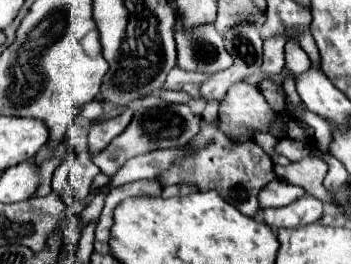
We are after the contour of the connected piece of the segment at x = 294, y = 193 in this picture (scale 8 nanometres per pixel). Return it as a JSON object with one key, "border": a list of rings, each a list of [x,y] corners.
{"border":[[[272,180],[270,184],[266,184],[258,196],[260,200],[260,208],[270,208],[270,206],[286,206],[290,202],[294,202],[296,198],[302,198],[306,194],[306,190],[302,186],[294,186],[288,184],[286,180]]]}

